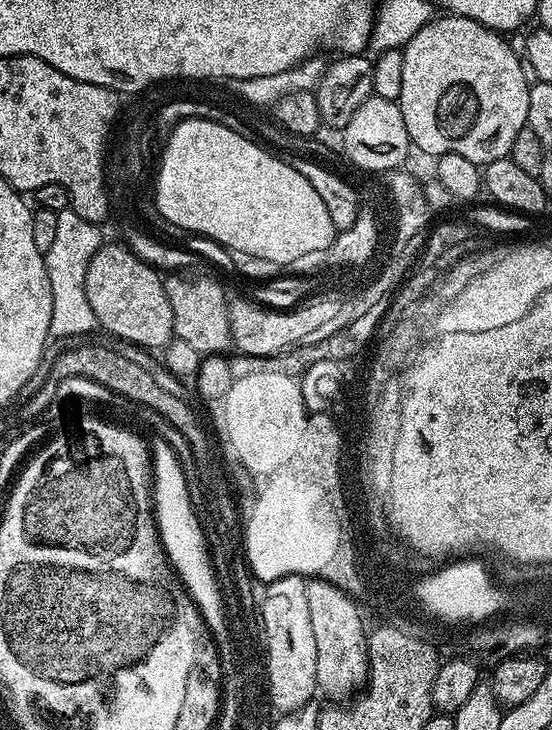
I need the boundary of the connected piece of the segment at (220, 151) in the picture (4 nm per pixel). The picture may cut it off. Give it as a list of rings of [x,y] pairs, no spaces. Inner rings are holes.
[[[190,117],[188,120],[183,120],[171,132],[167,133],[166,141],[164,144],[164,151],[159,153],[159,157],[162,160],[162,166],[157,168],[154,172],[154,183],[156,182],[156,208],[160,211],[158,214],[160,220],[169,220],[174,226],[180,226],[185,229],[188,234],[195,234],[200,238],[207,238],[213,241],[225,240],[231,246],[236,248],[249,248],[250,250],[258,250],[259,255],[267,255],[269,258],[291,258],[291,256],[301,256],[303,251],[310,250],[311,247],[321,247],[322,242],[327,242],[329,238],[334,235],[333,226],[328,211],[325,211],[325,203],[322,198],[316,196],[316,191],[308,186],[305,180],[302,180],[297,172],[293,172],[291,163],[284,162],[284,164],[276,164],[276,160],[272,156],[268,156],[268,152],[264,148],[252,148],[252,140],[248,136],[243,136],[242,131],[235,128],[231,128],[226,124],[220,124],[217,120],[204,119],[202,117]]]

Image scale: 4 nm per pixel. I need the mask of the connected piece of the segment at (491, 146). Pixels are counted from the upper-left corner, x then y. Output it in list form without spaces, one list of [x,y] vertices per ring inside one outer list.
[[[451,14],[437,15],[429,24],[422,26],[414,38],[404,45],[402,51],[402,94],[399,98],[402,110],[402,122],[406,122],[406,134],[411,147],[420,152],[425,152],[429,158],[445,156],[446,154],[462,154],[462,158],[470,158],[470,162],[478,165],[486,165],[495,160],[503,160],[509,155],[514,146],[514,138],[518,138],[518,130],[522,130],[528,123],[528,107],[530,106],[530,94],[528,93],[530,83],[523,73],[521,57],[516,57],[516,52],[507,44],[501,33],[495,32],[493,28],[487,28],[485,24],[474,22],[465,16],[454,16]]]

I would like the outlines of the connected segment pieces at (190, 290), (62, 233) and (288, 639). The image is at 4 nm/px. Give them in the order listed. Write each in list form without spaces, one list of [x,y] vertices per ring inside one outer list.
[[[168,274],[163,277],[166,298],[170,298],[170,310],[174,314],[175,339],[190,342],[201,354],[224,354],[233,347],[230,318],[228,317],[229,297],[224,297],[224,288],[212,280],[191,280],[188,274]]]
[[[71,207],[56,214],[57,236],[54,237],[50,250],[45,252],[44,265],[50,280],[51,293],[54,299],[54,309],[51,315],[49,335],[53,338],[82,338],[82,336],[97,327],[96,315],[90,308],[86,298],[85,278],[89,262],[104,242],[101,227],[79,217]]]
[[[283,576],[271,581],[263,589],[263,608],[260,612],[264,621],[264,636],[268,646],[268,694],[272,708],[277,713],[297,712],[302,705],[317,695],[316,667],[318,666],[318,646],[314,646],[314,629],[310,626],[310,606],[306,602],[306,580],[302,576]]]

